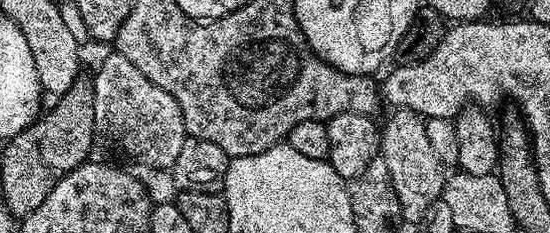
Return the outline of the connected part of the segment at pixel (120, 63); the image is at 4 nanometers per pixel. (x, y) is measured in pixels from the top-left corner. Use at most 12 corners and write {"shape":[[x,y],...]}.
{"shape":[[112,51],[93,74],[94,122],[121,151],[171,170],[179,103]]}

